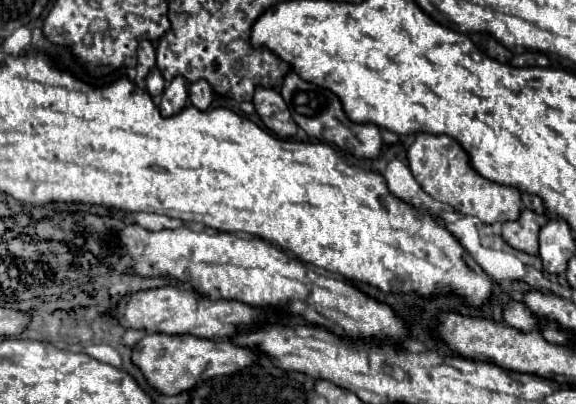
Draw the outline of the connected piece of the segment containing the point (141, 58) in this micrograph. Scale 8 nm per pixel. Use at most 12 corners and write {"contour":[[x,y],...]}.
{"contour":[[149,41],[137,49],[137,81],[145,81],[155,67],[155,49]]}

